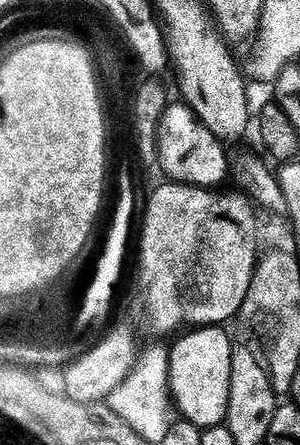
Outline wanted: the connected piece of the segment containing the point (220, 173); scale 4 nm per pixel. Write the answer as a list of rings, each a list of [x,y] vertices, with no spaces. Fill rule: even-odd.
[[[184,102],[169,103],[165,112],[159,119],[158,132],[158,161],[160,163],[160,170],[162,174],[166,174],[166,178],[171,182],[178,182],[182,185],[200,186],[206,189],[215,189],[221,187],[221,183],[225,178],[229,177],[229,153],[225,145],[219,141],[216,135],[208,129],[198,117],[195,116],[194,111]]]

